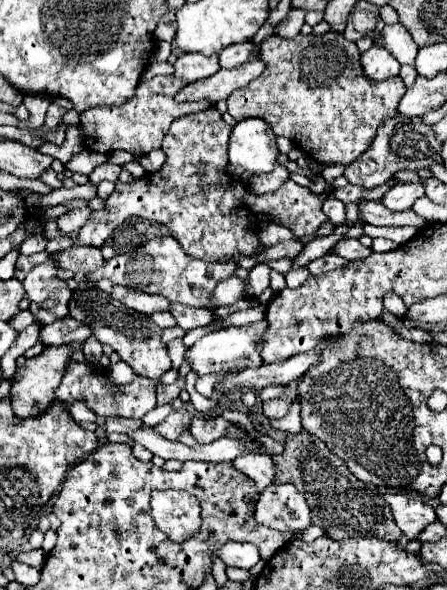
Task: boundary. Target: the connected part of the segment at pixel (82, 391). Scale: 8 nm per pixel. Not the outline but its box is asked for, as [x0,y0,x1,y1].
[55,360,157,418]

